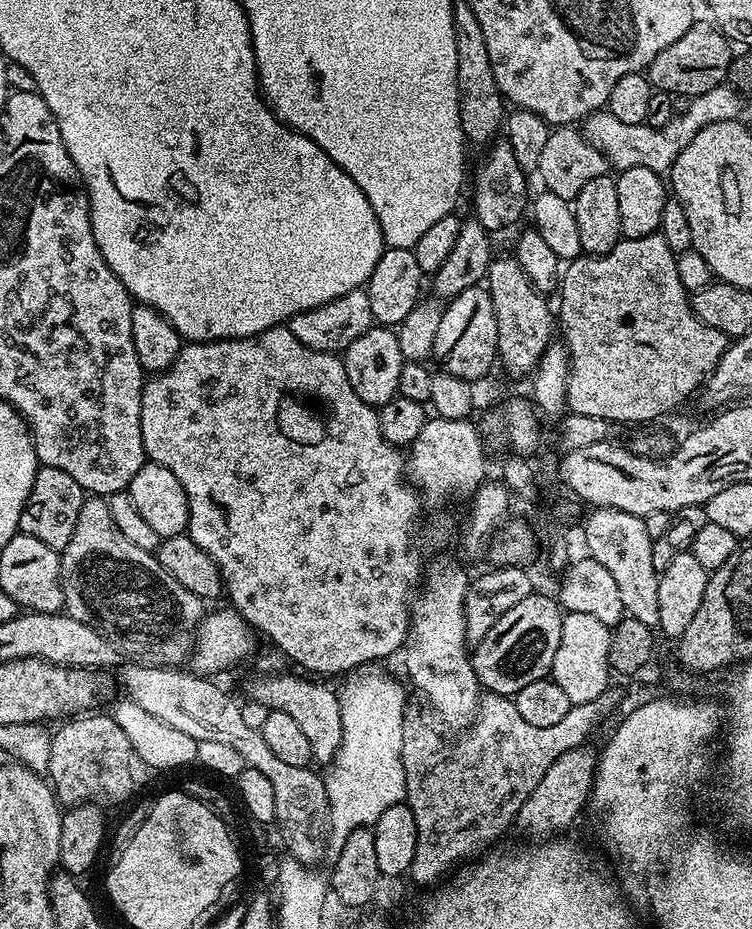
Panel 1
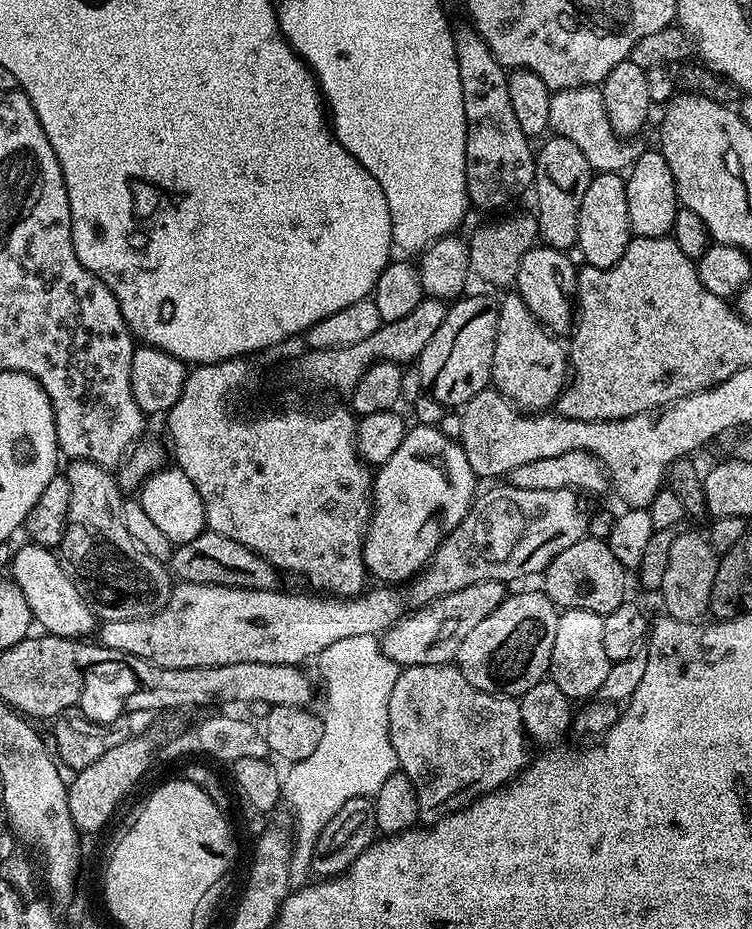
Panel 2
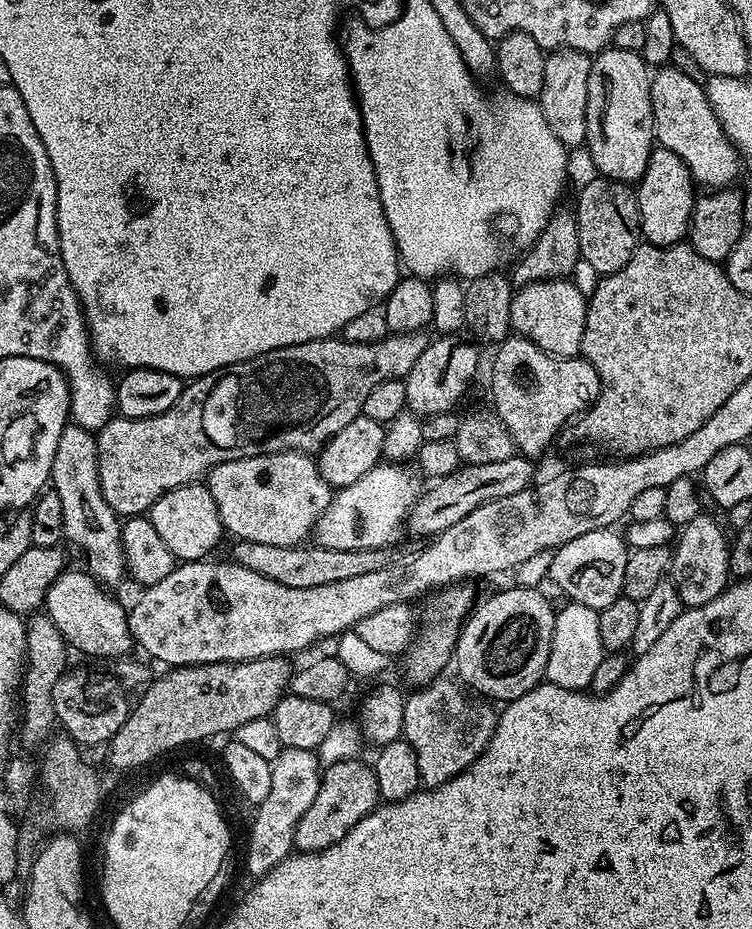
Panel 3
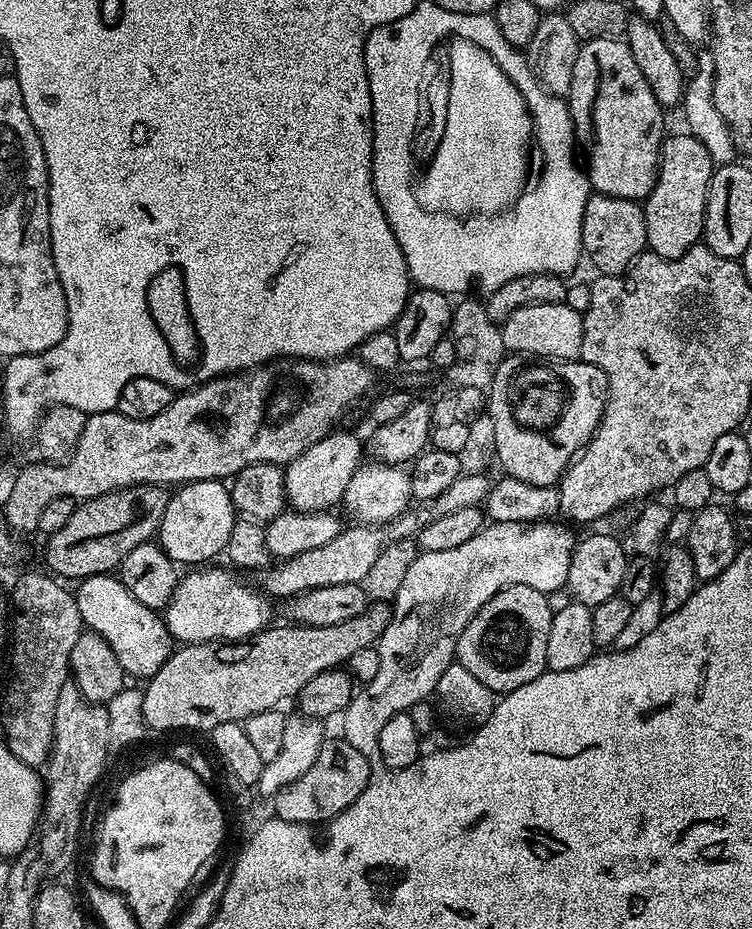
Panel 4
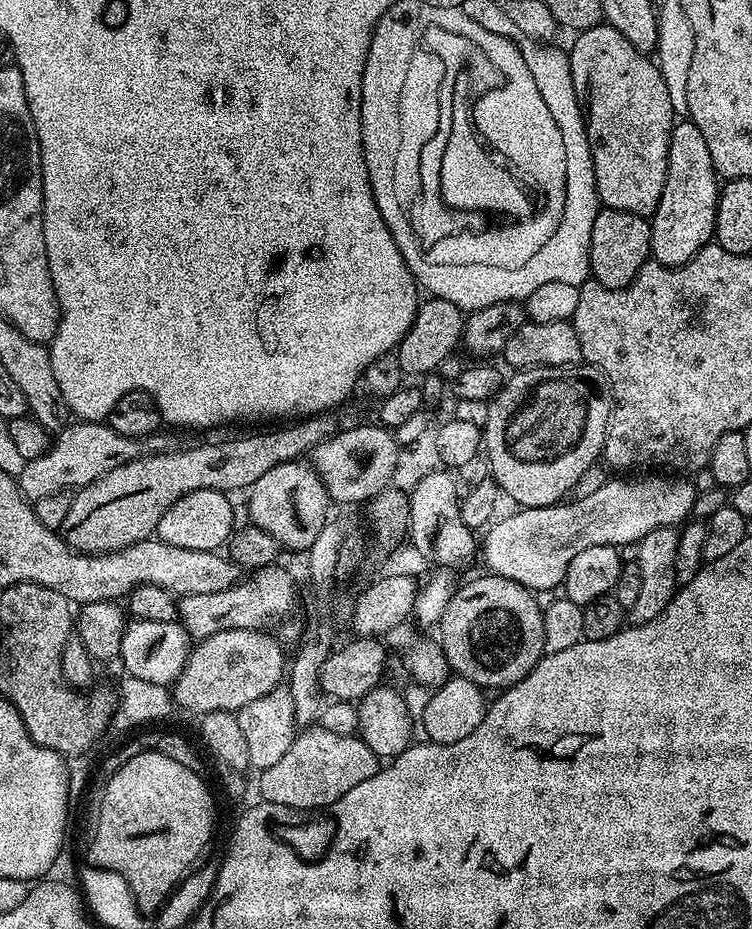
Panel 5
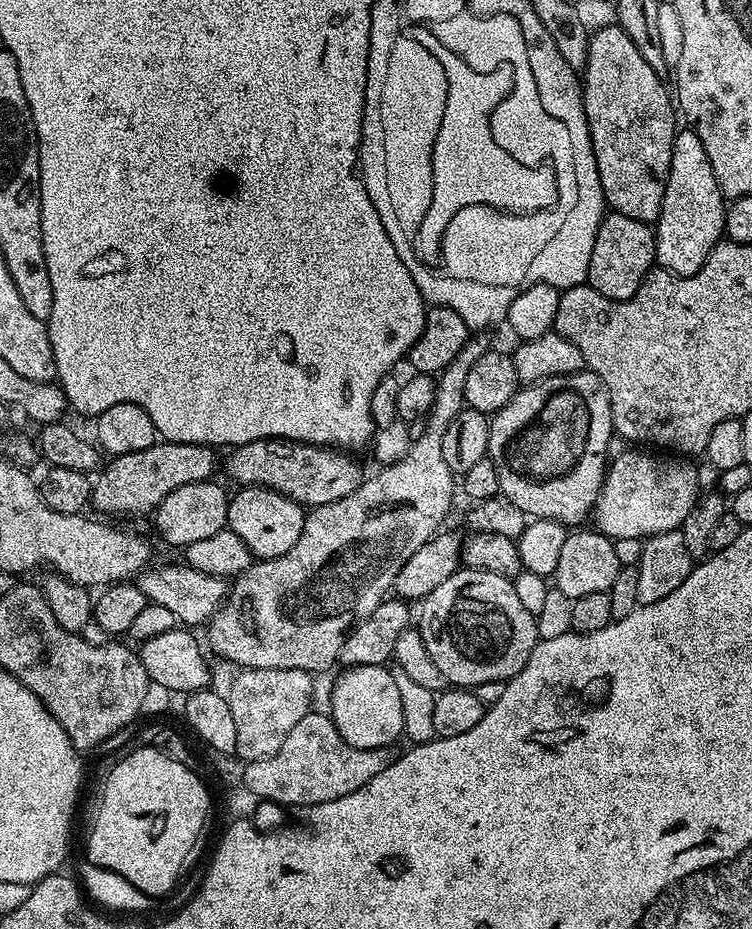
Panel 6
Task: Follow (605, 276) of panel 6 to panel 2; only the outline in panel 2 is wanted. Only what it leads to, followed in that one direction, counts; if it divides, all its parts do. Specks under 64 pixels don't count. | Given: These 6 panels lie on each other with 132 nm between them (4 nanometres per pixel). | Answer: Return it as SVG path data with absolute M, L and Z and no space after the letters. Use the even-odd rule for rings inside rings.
M618 172L595 173L582 194L582 206L578 210L577 245L585 255L585 265L589 268L609 268L622 258L629 240L634 233L630 226L630 210L626 210L625 177Z

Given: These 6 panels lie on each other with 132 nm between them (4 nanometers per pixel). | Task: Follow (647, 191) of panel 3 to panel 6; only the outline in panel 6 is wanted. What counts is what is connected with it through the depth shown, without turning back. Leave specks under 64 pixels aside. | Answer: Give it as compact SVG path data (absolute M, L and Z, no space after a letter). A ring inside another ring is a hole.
M690 127L679 129L674 138L674 146L670 154L670 178L666 182L666 194L662 198L662 210L657 218L654 231L656 233L656 264L673 276L693 276L702 270L710 250L719 244L724 236L724 209L726 197L718 186L718 178L714 178L714 166L710 166L710 158L706 158L706 146L702 146L702 138Z

